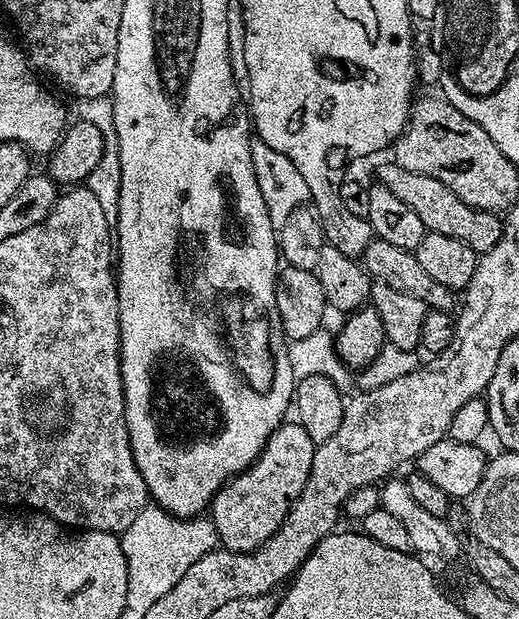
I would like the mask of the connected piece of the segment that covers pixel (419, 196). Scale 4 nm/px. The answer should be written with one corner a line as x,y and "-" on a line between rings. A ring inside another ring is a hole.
395,163
381,165
377,169
376,180
387,187
387,191
407,203
419,219
423,219
426,230
430,233
439,235
451,235
451,239
459,239
459,243
467,243
477,254
483,254
491,251
495,243
499,243
501,238
502,218
496,213
488,213
482,209
471,207
451,191
439,179
431,179
431,175
419,175
415,171
407,171
407,167
399,167

